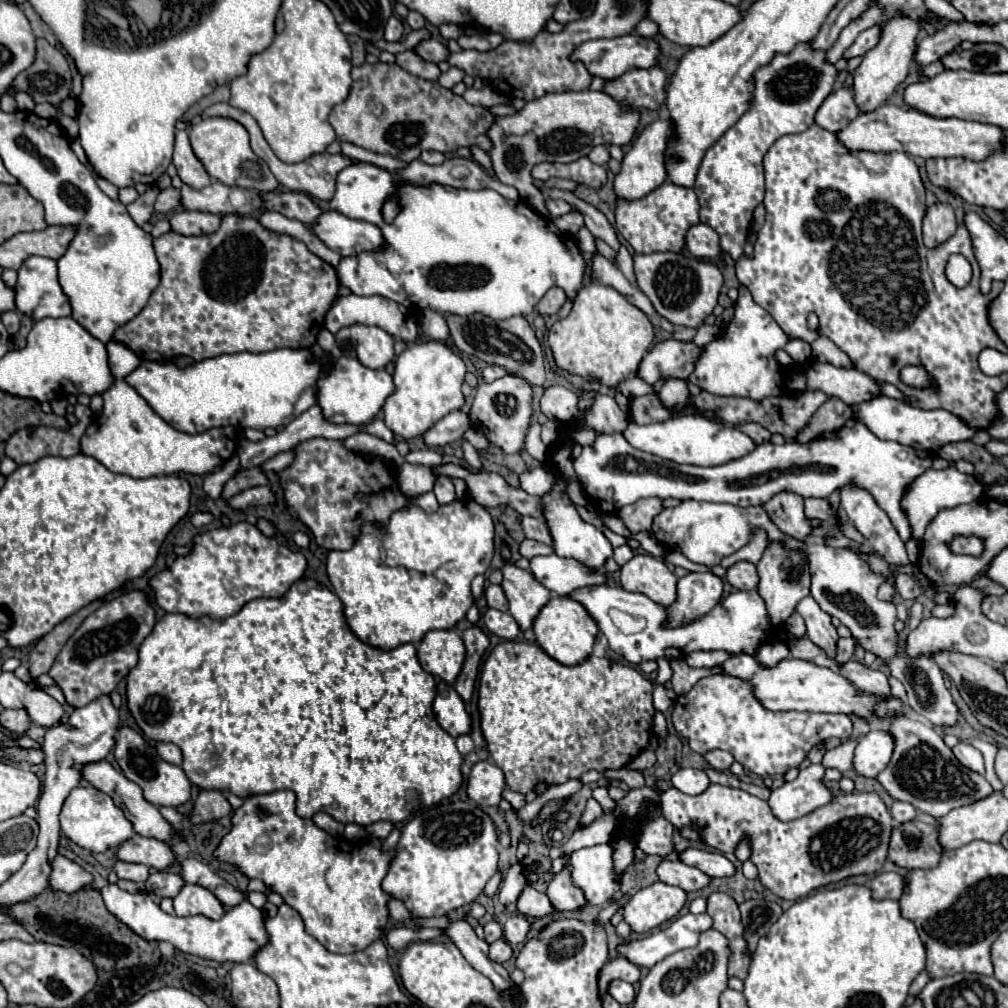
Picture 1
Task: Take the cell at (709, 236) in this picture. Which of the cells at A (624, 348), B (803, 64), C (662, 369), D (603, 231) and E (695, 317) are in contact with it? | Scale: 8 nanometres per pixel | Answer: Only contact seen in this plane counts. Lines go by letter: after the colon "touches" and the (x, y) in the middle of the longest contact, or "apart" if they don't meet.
A: apart
B: touches (715, 232)
C: apart
D: apart
E: touches (697, 257)

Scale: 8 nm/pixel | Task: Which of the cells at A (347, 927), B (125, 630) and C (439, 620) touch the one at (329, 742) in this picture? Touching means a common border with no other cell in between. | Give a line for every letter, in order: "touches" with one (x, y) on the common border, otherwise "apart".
A: touches (278, 790)
B: touches (139, 648)
C: touches (355, 634)

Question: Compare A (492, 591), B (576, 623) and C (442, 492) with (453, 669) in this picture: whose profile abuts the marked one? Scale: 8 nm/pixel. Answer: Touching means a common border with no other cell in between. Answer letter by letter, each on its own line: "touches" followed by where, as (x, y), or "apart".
A: apart
B: apart
C: apart

